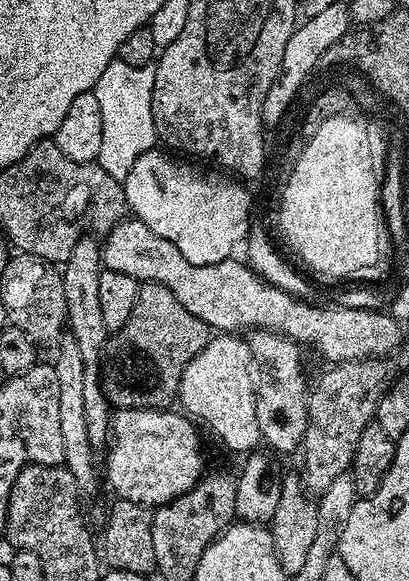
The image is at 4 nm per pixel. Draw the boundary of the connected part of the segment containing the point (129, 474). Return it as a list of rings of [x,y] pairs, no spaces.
[[[172,408],[164,409],[118,409],[111,417],[111,444],[108,446],[107,454],[109,453],[109,462],[105,465],[105,473],[109,476],[109,485],[117,492],[116,496],[123,501],[131,503],[139,503],[140,505],[148,505],[156,507],[165,505],[169,501],[174,501],[179,495],[183,495],[188,489],[197,485],[203,474],[206,472],[205,457],[201,454],[201,437],[197,434],[198,426],[184,412],[176,411],[172,413]]]

